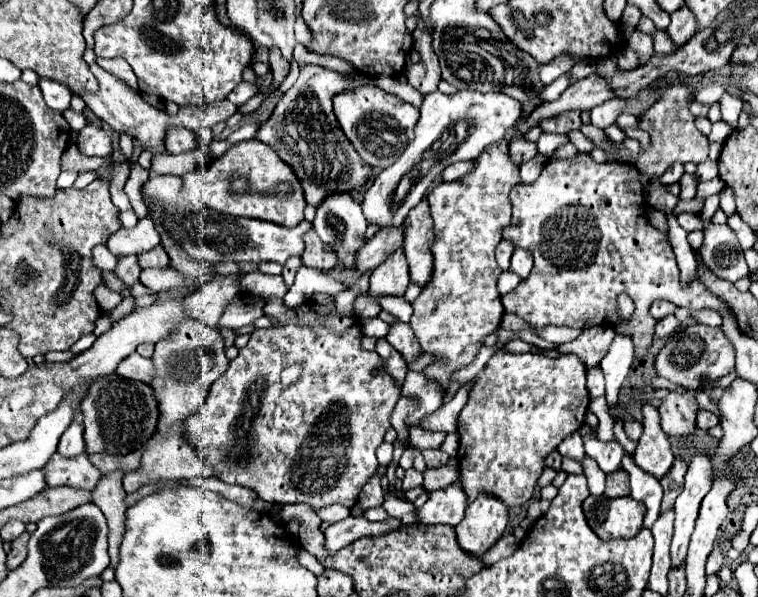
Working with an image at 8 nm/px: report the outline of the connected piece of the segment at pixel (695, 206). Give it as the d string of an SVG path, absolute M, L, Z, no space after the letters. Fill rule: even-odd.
M693 198L689 201L678 201L677 205L673 209L674 216L678 216L683 212L697 213L702 211L704 207L704 200Z

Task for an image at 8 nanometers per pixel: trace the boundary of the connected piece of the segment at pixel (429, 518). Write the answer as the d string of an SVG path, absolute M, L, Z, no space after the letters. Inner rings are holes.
M459 481L429 493L429 501L417 509L417 517L425 525L445 523L445 525L459 525L467 507L467 495L459 489Z

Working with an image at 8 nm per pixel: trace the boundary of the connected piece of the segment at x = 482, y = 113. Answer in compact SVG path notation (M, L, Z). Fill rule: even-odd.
M469 89L457 91L453 95L445 95L441 91L425 93L413 143L391 167L383 169L375 177L373 185L363 195L361 207L369 225L377 225L379 229L401 225L407 213L427 195L427 189L447 165L475 159L487 145L501 141L521 117L521 111L523 105L505 93L479 93ZM459 123L467 123L467 135L463 141L457 141L455 125Z

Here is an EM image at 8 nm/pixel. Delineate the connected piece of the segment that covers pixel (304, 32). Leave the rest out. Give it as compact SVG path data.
M300 13L295 21L295 37L297 37L297 41L303 43L303 45L307 45L307 41L311 41L311 31L307 29L307 23L305 23Z

